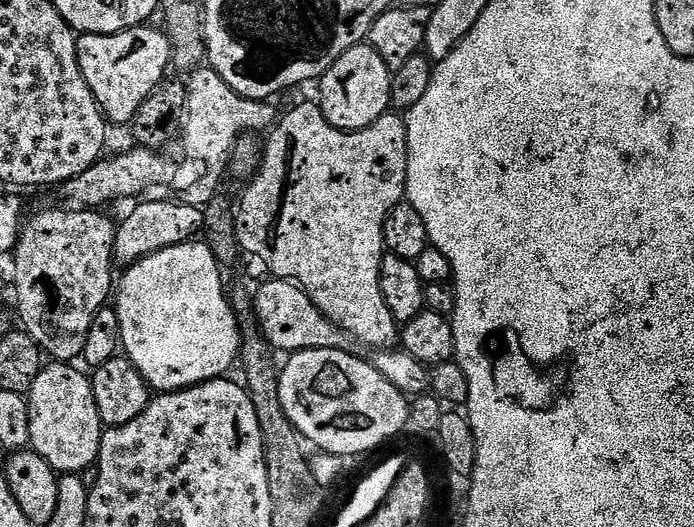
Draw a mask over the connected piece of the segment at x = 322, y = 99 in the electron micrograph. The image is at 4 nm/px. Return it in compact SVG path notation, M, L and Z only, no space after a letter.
M367 42L356 44L342 54L342 58L338 58L338 62L334 62L334 66L330 66L330 70L326 70L326 74L318 81L318 87L320 87L318 103L324 112L325 121L335 128L344 129L345 132L357 132L360 128L378 122L378 118L385 116L392 103L392 78L393 73L388 64L372 49L371 44Z

